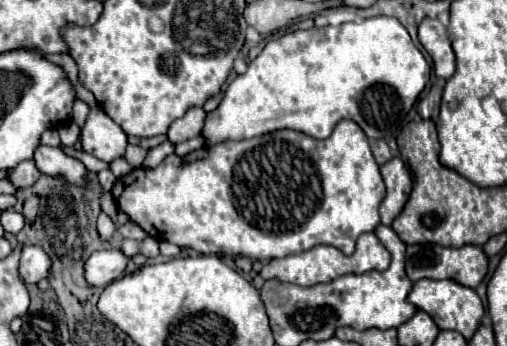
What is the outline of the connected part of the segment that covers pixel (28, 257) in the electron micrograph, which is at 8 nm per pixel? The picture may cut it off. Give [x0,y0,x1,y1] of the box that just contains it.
[19,247,51,283]

